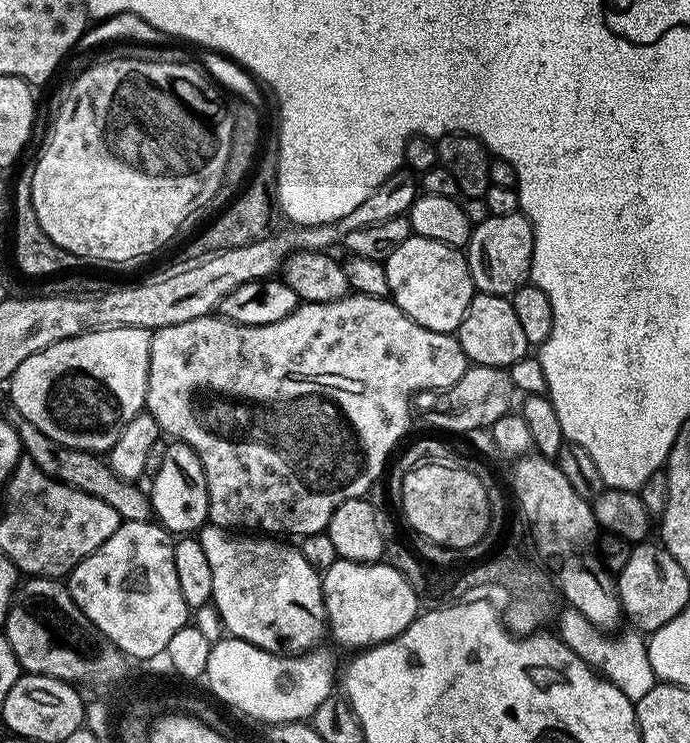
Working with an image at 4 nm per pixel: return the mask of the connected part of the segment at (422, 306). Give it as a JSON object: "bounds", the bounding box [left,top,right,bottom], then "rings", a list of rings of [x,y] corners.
{"bounds":[383,234,474,333],"rings":[[[413,234],[383,266],[388,296],[407,316],[426,330],[455,333],[474,295],[468,258],[461,249]]]}

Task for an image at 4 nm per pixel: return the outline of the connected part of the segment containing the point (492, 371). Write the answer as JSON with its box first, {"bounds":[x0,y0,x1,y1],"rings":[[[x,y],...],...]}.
{"bounds":[412,364,514,432],"rings":[[[472,364],[454,386],[439,395],[438,403],[435,391],[418,392],[412,397],[412,407],[417,413],[428,412],[434,407],[434,424],[444,430],[470,432],[476,428],[487,429],[513,407],[514,384],[509,375],[507,369]]]}

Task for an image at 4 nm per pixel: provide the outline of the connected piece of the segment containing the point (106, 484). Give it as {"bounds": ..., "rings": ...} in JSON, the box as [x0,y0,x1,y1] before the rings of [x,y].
{"bounds":[10,414,152,522],"rings":[[[19,414],[11,417],[10,423],[16,428],[16,434],[20,439],[20,447],[23,455],[38,466],[52,480],[57,480],[60,484],[68,484],[72,488],[77,488],[79,492],[85,492],[96,498],[102,498],[111,508],[118,510],[121,521],[133,520],[142,522],[143,520],[152,520],[152,501],[149,493],[144,492],[136,482],[127,482],[117,479],[116,475],[110,470],[107,459],[101,458],[95,452],[83,452],[77,448],[67,448],[54,438],[46,438],[38,426],[26,422]]]}

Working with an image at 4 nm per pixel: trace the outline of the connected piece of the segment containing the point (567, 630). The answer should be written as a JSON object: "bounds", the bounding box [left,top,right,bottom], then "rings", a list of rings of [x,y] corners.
{"bounds":[558,606,658,702],"rings":[[[570,606],[566,610],[558,629],[558,635],[564,644],[570,646],[570,650],[574,650],[578,658],[586,661],[605,680],[618,686],[618,690],[622,690],[626,698],[634,702],[646,698],[646,694],[650,694],[650,690],[658,681],[654,674],[654,666],[650,666],[650,654],[645,637],[636,630],[627,630],[628,632],[622,633],[621,636],[612,636],[616,634],[609,634],[605,629],[596,628],[594,622],[585,618],[578,609]]]}

